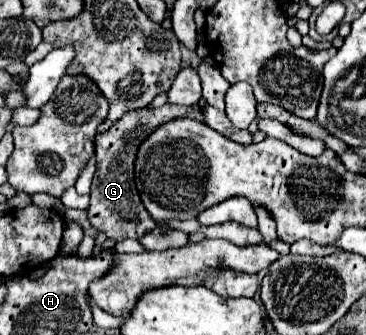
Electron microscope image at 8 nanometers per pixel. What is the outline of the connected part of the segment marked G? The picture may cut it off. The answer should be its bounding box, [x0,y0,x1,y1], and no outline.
[88,104,202,242]

